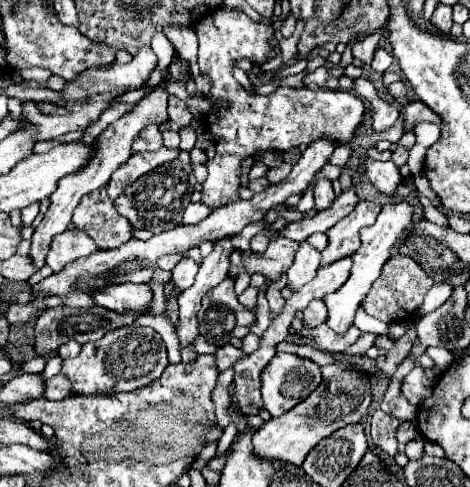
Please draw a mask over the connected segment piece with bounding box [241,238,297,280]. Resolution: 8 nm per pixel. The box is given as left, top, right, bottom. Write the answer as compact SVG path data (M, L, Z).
M275 238L273 242L269 242L263 254L251 252L247 258L241 260L241 264L249 276L263 274L269 280L275 280L277 274L289 268L289 262L293 262L295 252L297 252L297 242L287 238Z

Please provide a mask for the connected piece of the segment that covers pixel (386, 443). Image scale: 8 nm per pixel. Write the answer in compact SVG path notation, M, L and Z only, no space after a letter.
M375 410L371 420L371 440L375 442L375 446L379 446L381 450L385 450L389 456L395 456L397 454L397 440L395 440L395 432L397 432L397 426L399 426L399 420L381 412L381 410Z

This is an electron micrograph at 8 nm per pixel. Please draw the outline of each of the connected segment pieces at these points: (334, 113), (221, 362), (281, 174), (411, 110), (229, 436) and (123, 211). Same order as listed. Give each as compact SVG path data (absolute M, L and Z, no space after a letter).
M215 10L203 14L197 24L193 26L195 34L199 38L199 70L211 78L211 112L205 118L207 128L211 130L213 142L215 142L215 156L207 162L209 176L203 182L203 202L209 208L219 208L225 206L231 200L239 200L237 188L241 186L241 160L245 156L253 156L261 150L277 150L285 152L295 146L307 146L309 142L321 138L321 136L333 136L341 144L347 144L355 130L363 122L363 112L365 112L365 102L355 96L353 92L345 90L327 90L327 88L277 88L269 96L249 96L243 86L233 78L233 64L239 60L249 60L253 64L263 64L267 60L267 54L271 52L269 38L273 38L273 28L269 24L261 24L251 20L243 12L225 12L225 10Z
M225 344L225 346L219 346L217 352L215 352L213 356L215 356L215 364L217 364L217 368L223 372L223 370L231 368L231 366L237 362L237 358L243 356L243 352L241 352L239 348L233 348L231 344Z
M281 164L281 166L277 166L277 168L269 168L267 170L267 180L271 182L271 184L277 184L277 182L283 182L285 178L287 178L287 174L289 174L289 170L291 170L291 164Z
M413 100L405 106L401 106L399 114L405 118L405 124L403 124L403 132L409 132L415 128L415 124L427 120L427 122L433 122L437 126L441 126L441 120L437 118L437 114L433 114L433 110L429 110L429 106L425 106L423 102L419 100Z
M229 424L229 426L223 430L221 438L219 438L219 444L217 444L215 458L221 458L221 456L223 456L223 454L229 450L229 446L231 446L233 438L235 438L235 426L233 426L233 424Z
M181 160L167 162L165 166L159 166L151 170L149 174L141 176L137 182L127 186L121 196L115 200L115 208L121 216L125 216L135 228L151 230L153 234L165 232L177 224L181 224L185 206L191 202L191 194L195 190L195 176L191 164L183 164Z

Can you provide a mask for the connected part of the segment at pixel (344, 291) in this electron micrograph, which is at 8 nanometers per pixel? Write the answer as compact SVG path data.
M397 202L397 204L387 204L381 208L381 214L377 216L377 222L365 230L361 230L361 246L359 250L351 256L353 266L351 266L351 276L349 280L333 294L325 296L323 302L329 308L329 318L327 318L327 326L331 326L337 334L345 334L347 328L353 324L355 312L361 306L363 298L367 296L367 292L371 290L373 282L379 278L381 268L385 264L385 260L389 260L393 256L393 248L395 244L401 240L403 232L407 226L411 226L413 222L413 206L407 202Z

